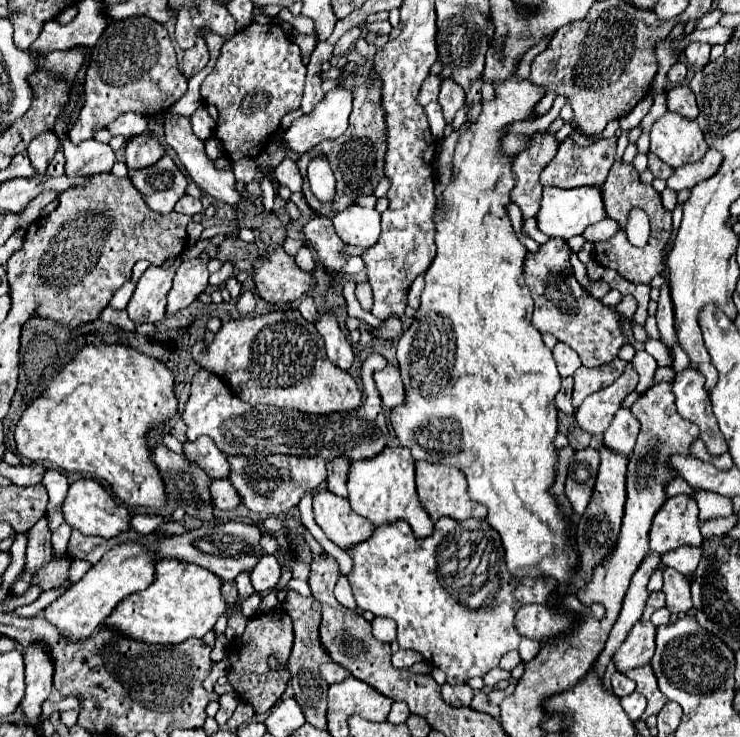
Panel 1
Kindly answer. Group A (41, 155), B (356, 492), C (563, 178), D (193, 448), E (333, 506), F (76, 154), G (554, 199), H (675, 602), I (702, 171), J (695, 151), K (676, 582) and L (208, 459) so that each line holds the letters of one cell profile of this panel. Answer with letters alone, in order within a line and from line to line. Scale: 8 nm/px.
A
B
C
D L
E
F
G
H K
I
J

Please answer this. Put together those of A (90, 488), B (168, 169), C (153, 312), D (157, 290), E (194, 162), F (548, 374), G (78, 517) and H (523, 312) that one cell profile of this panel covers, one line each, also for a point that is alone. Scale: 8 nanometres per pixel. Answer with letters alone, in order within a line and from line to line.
A G
B
C D
E
F H

